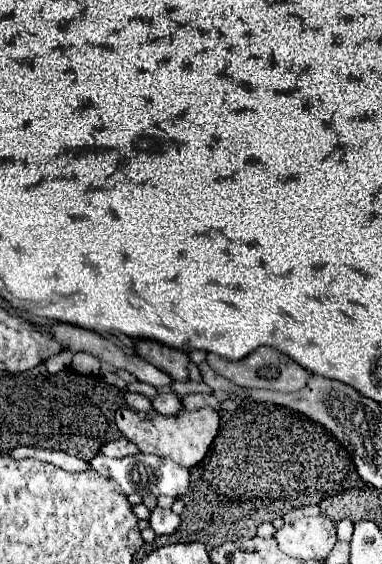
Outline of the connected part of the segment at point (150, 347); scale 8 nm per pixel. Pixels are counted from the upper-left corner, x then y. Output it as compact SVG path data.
M137 339L135 341L135 353L143 357L145 361L153 363L157 369L165 371L167 375L175 377L175 381L189 381L187 377L187 363L189 357L185 351L175 351L163 343L157 343L153 339Z

